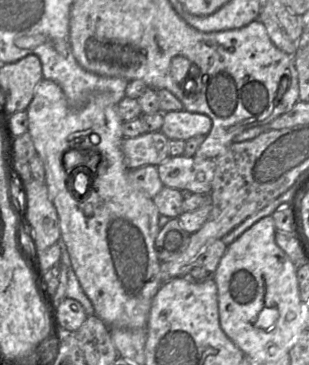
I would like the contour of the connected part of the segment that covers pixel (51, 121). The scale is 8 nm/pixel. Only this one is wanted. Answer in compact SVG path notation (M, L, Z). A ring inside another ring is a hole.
M43 78L35 88L26 112L28 133L45 169L48 198L57 211L61 239L67 248L79 283L94 306L95 315L110 328L146 328L152 299L163 283L161 261L155 250L155 239L160 230L158 227L160 213L153 199L133 187L128 179L129 169L125 165L121 149L124 139L123 121L117 105L111 103L110 95L96 94L86 105L74 109L69 106L60 86L54 81ZM72 148L97 154L99 164L96 171L92 172L83 166L70 176L64 168L63 155ZM77 173L82 173L88 180L85 194L75 194L74 190L72 191L72 179Z

